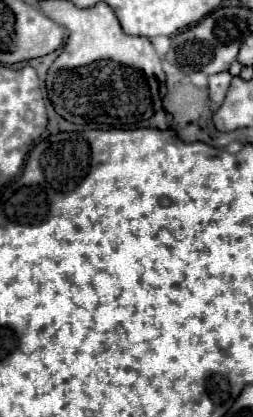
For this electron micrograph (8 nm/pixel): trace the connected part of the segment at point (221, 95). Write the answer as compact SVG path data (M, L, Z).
M217 73L217 75L211 75L209 77L209 97L211 101L219 107L229 91L229 85L231 85L231 73Z

